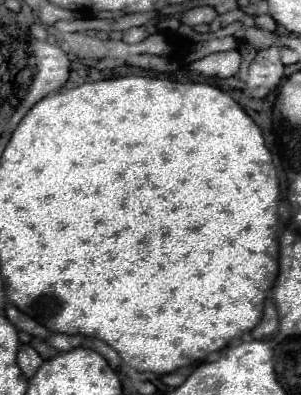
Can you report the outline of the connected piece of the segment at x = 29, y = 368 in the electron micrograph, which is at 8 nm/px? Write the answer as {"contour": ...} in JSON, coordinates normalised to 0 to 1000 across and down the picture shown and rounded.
{"contour":[[[76,871],[76,876],[63,881],[56,922],[63,922],[63,932],[76,937],[76,947],[83,947],[90,957],[103,957],[103,952],[116,947],[116,937],[136,927],[136,916],[143,916],[143,906],[136,906],[103,876]]]}

